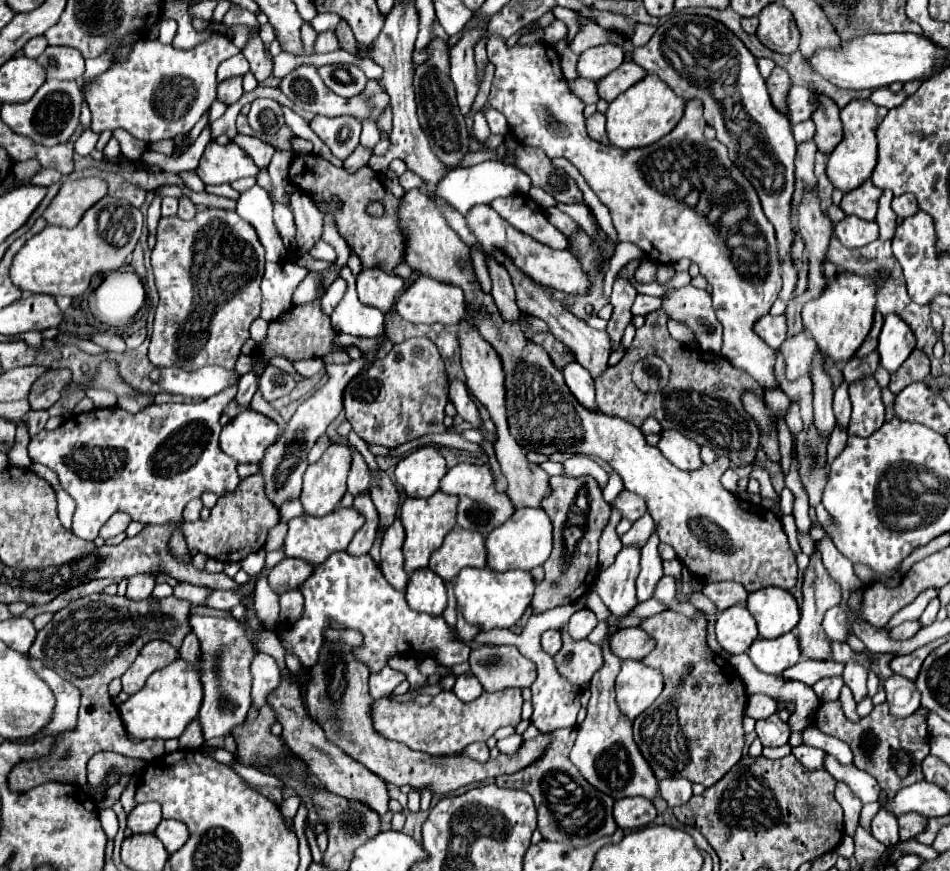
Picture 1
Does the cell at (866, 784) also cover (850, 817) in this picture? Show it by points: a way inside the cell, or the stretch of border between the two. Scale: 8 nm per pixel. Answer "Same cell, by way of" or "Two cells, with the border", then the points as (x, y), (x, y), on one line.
Two cells, with the border (837, 782), (843, 781), (846, 783), (856, 794), (856, 797), (861, 799), (863, 804)

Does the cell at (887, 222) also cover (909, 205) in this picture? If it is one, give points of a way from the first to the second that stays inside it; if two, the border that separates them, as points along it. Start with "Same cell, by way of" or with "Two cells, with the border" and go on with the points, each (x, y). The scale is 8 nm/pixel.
Two cells, with the border (895, 196), (892, 199), (891, 206), (894, 210), (894, 213), (897, 215), (898, 221)

